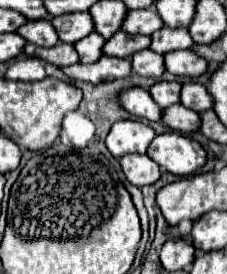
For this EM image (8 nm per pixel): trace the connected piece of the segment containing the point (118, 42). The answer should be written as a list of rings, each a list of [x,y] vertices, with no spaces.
[[[118,30],[110,40],[106,40],[104,44],[104,54],[108,56],[118,56],[118,58],[128,58],[138,50],[144,50],[150,46],[150,38],[148,36],[140,36],[140,34],[128,34]]]

